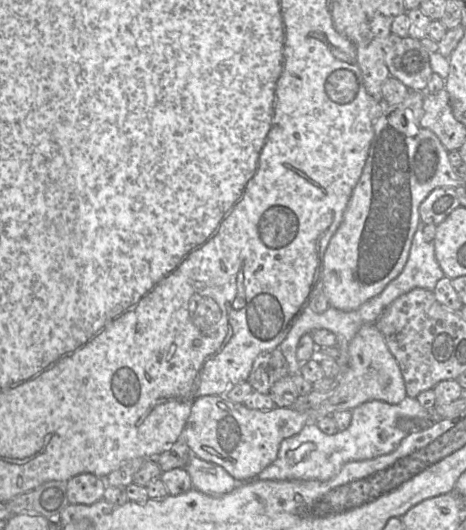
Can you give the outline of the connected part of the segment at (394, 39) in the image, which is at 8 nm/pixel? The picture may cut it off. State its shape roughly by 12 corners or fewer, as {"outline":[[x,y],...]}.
{"outline":[[391,33],[384,43],[390,76],[426,92],[433,71],[420,40]]}

